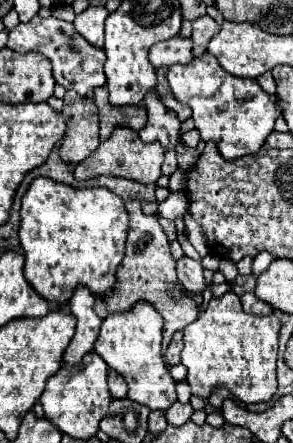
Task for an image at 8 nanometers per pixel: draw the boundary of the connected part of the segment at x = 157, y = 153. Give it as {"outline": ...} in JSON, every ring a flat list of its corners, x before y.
{"outline":[[115,128,115,132,111,134,109,140,101,142,99,150,83,160,77,168,75,168,75,178,77,180,89,180,101,174,109,174,109,176,119,176,119,178,127,178,127,180,135,180,135,182,143,182,143,184,155,184,161,176,161,164,163,164,163,148,157,142,151,144,143,144,143,140,139,140,139,134,131,128]]}

